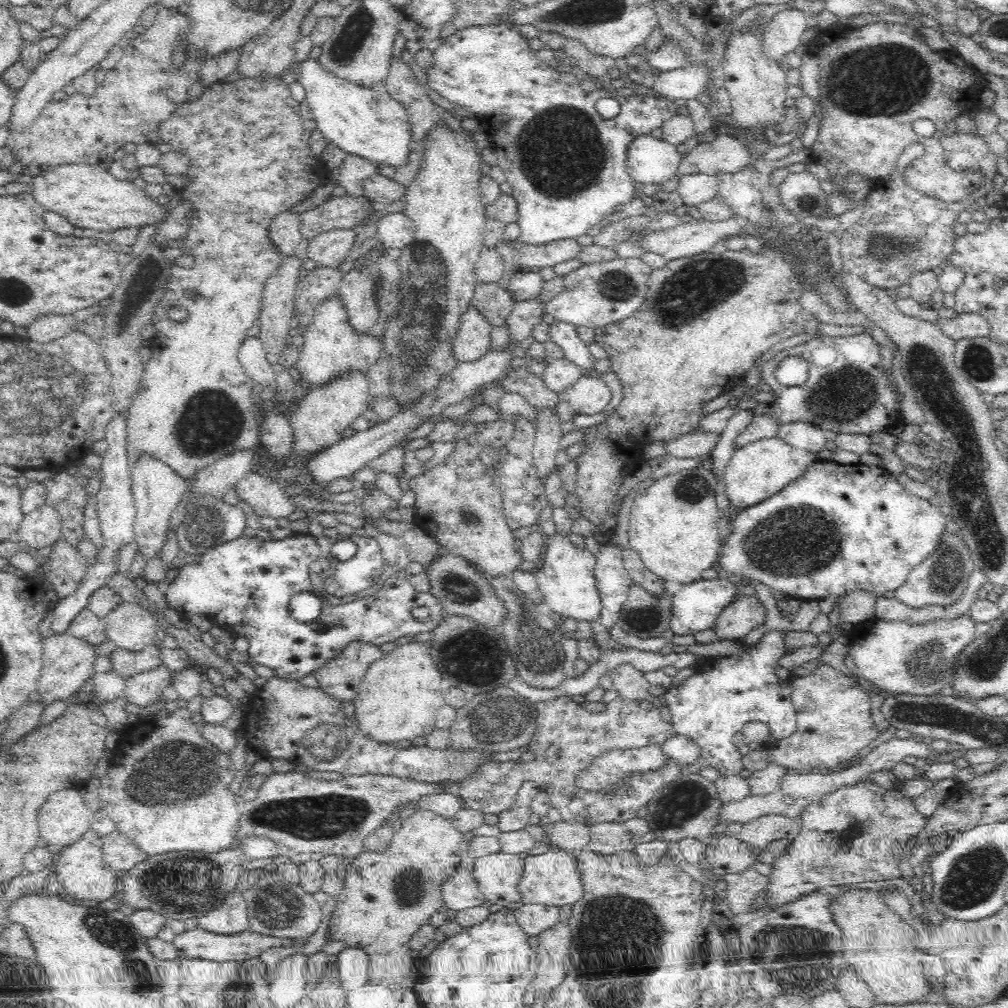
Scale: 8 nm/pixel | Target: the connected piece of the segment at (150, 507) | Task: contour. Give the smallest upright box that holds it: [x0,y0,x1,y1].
[131,452,186,559]

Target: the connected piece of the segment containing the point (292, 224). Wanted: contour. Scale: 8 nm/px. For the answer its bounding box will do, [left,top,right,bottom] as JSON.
[269,210,302,259]

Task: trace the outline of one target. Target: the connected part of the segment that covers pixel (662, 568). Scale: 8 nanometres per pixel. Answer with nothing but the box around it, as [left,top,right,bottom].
[628,467,721,584]

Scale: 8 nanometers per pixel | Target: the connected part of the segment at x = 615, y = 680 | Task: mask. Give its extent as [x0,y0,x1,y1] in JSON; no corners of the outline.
[608,664,649,701]

